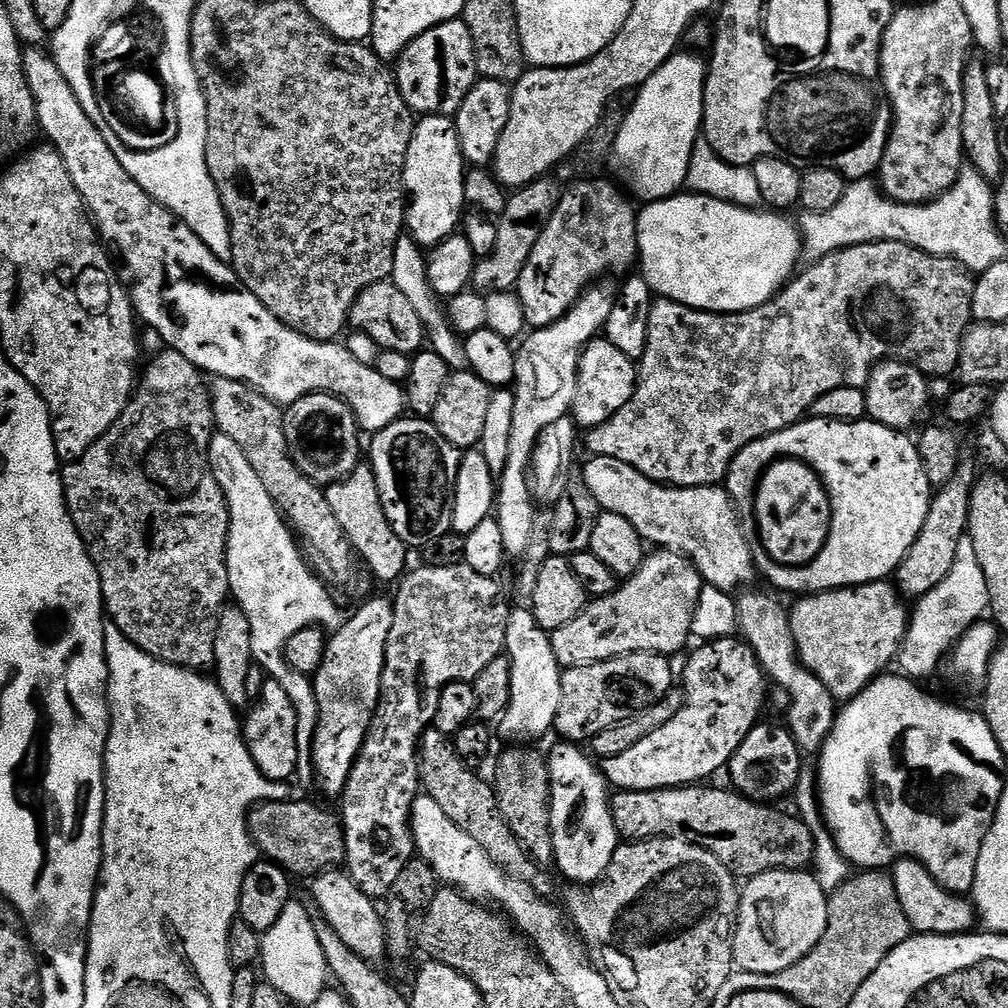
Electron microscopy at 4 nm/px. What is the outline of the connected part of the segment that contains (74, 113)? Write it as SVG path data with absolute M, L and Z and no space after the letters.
M25 47L23 53L24 73L34 98L39 131L48 135L47 143L59 152L70 174L70 182L74 182L84 200L84 207L88 209L101 241L108 246L116 243L129 274L136 276L136 281L130 284L130 295L137 317L143 323L145 320L168 343L165 345L171 351L194 362L194 366L209 377L230 378L248 384L255 392L261 392L281 406L298 402L315 392L339 396L352 407L356 423L368 434L380 432L405 415L406 392L401 385L382 378L376 367L362 365L343 343L311 340L290 330L290 326L274 318L252 292L238 286L236 271L218 259L184 220L150 198L150 194L126 174L126 166L114 158L114 150L106 146L106 138L102 138L98 126L90 122L90 114L82 110L78 94L74 94L70 82L66 82L66 74L58 70L51 55L44 48Z

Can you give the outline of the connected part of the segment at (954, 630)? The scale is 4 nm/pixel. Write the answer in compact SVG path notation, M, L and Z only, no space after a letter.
M965 535L958 542L958 555L954 557L954 566L930 594L915 601L908 617L908 629L900 644L898 653L899 675L907 676L913 682L925 682L936 671L941 671L946 657L956 644L970 630L970 626L981 623L990 608L990 590L986 587L986 574L982 574L982 565L978 563L974 551L974 542Z

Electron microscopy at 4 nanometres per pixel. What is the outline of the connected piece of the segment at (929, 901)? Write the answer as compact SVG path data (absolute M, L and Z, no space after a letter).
M900 858L890 868L894 882L894 890L898 894L898 902L906 914L913 930L929 936L959 936L973 931L972 923L978 920L978 913L971 899L963 895L947 892L943 886L926 870L924 864L911 858Z

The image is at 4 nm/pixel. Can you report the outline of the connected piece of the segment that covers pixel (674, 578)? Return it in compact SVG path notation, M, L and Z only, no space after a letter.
M667 550L649 551L635 574L627 577L608 596L589 599L578 618L551 632L554 656L564 670L612 660L616 656L629 656L632 652L654 652L657 656L671 657L672 652L682 651L684 643L692 636L694 610L701 587L700 572L687 556Z

